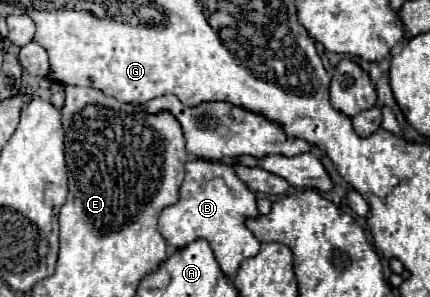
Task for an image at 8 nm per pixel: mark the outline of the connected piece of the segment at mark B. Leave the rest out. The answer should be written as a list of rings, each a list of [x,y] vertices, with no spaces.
[[[192,160],[186,162],[186,176],[180,186],[178,202],[164,208],[160,214],[158,232],[164,236],[168,246],[176,250],[200,238],[208,240],[224,276],[232,278],[238,272],[240,262],[258,254],[260,250],[260,242],[246,226],[248,216],[258,216],[256,196],[246,188],[244,182],[238,180],[234,168],[224,162]]]

